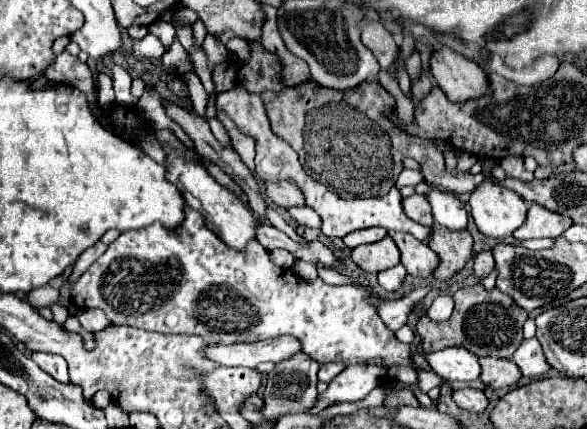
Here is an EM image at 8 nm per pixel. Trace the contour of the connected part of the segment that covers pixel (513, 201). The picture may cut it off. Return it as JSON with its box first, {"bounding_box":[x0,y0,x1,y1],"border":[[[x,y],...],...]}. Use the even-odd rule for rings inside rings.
{"bounding_box":[469,180,529,238],"border":[[[485,180],[471,192],[469,208],[477,228],[493,238],[511,236],[525,222],[529,210],[519,194],[491,180]]]}

